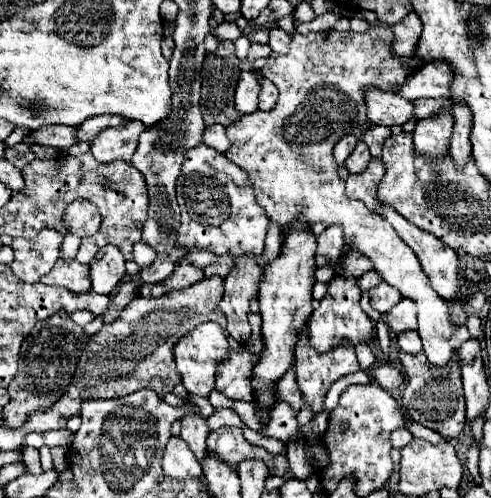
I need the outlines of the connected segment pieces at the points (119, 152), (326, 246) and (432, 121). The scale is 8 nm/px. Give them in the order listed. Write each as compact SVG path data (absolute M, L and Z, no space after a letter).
M125 122L119 128L105 128L91 140L91 154L97 162L113 162L113 160L131 160L137 150L139 134L143 132L141 124Z
M333 224L331 228L325 228L321 232L321 236L317 238L317 254L315 254L317 266L325 266L325 264L335 266L335 262L339 260L341 248L343 248L343 230L341 230L341 226Z
M443 108L437 114L417 120L413 142L415 152L427 158L443 156L449 150L449 136L453 130L453 116Z

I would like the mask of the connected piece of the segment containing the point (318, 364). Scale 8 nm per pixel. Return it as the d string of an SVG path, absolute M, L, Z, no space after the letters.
M305 324L301 328L299 342L297 342L297 348L295 348L295 372L297 372L297 384L299 384L299 388L301 388L303 396L305 396L305 402L311 406L311 412L321 412L323 410L325 394L327 394L327 390L331 388L331 384L335 380L339 380L341 376L353 374L357 370L359 370L359 362L357 362L353 346L343 342L337 348L321 354L321 352L313 350L311 344L309 344L309 326Z

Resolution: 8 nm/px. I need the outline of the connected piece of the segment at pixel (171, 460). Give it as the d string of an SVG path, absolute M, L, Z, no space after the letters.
M171 436L163 452L163 472L173 478L201 478L203 470L179 436Z

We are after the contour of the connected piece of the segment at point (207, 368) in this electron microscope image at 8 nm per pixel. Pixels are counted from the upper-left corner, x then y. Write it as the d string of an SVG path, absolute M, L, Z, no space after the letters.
M205 322L201 326L197 326L191 334L183 336L175 348L173 348L173 358L177 364L177 370L181 372L183 378L183 386L187 388L189 394L195 396L209 396L209 392L215 388L215 368L221 360L225 360L225 352L229 350L227 344L227 336L223 334L219 324L213 322Z

